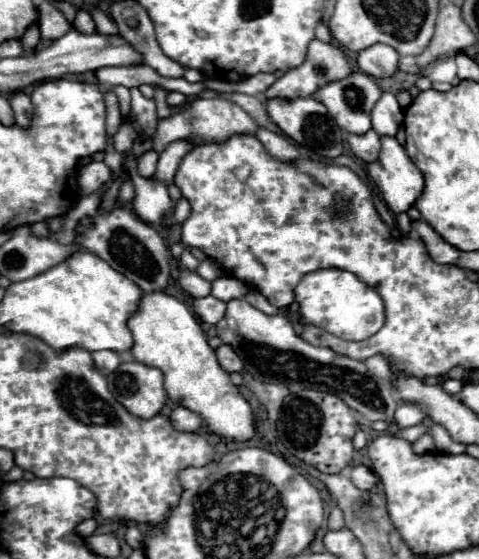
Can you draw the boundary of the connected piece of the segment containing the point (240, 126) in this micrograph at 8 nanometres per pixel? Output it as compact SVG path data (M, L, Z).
M189 99L181 109L173 111L171 117L161 119L157 125L157 133L153 137L153 147L157 153L163 151L173 141L189 141L189 143L225 143L233 135L257 135L257 125L253 119L235 103L227 99Z

